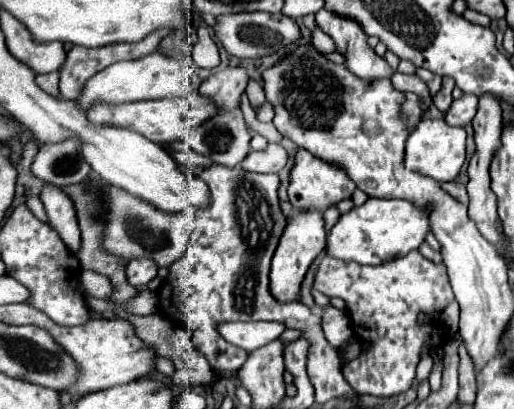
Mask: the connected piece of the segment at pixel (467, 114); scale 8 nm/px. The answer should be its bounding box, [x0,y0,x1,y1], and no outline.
[444,94,478,126]

